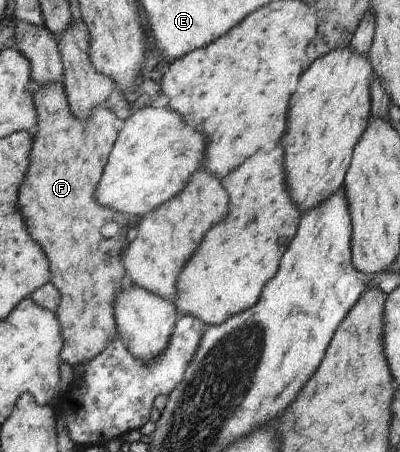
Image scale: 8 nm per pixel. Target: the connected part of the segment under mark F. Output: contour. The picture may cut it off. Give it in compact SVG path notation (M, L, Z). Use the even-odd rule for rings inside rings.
M59 84L44 86L33 85L30 89L33 103L37 112L37 133L32 135L32 146L28 155L28 168L24 180L18 187L18 212L25 221L29 235L43 247L49 269L51 269L51 283L61 291L61 303L55 315L58 317L63 347L60 357L64 362L75 367L78 363L85 363L98 356L106 345L118 337L118 327L114 316L114 297L121 291L121 279L126 274L121 255L129 243L125 237L128 231L129 215L115 213L111 209L101 207L93 199L93 191L103 175L103 170L111 153L118 131L113 127L113 120L117 117L105 105L92 109L86 120L79 119L71 113L64 87ZM101 223L119 223L119 235L111 241L101 237Z

